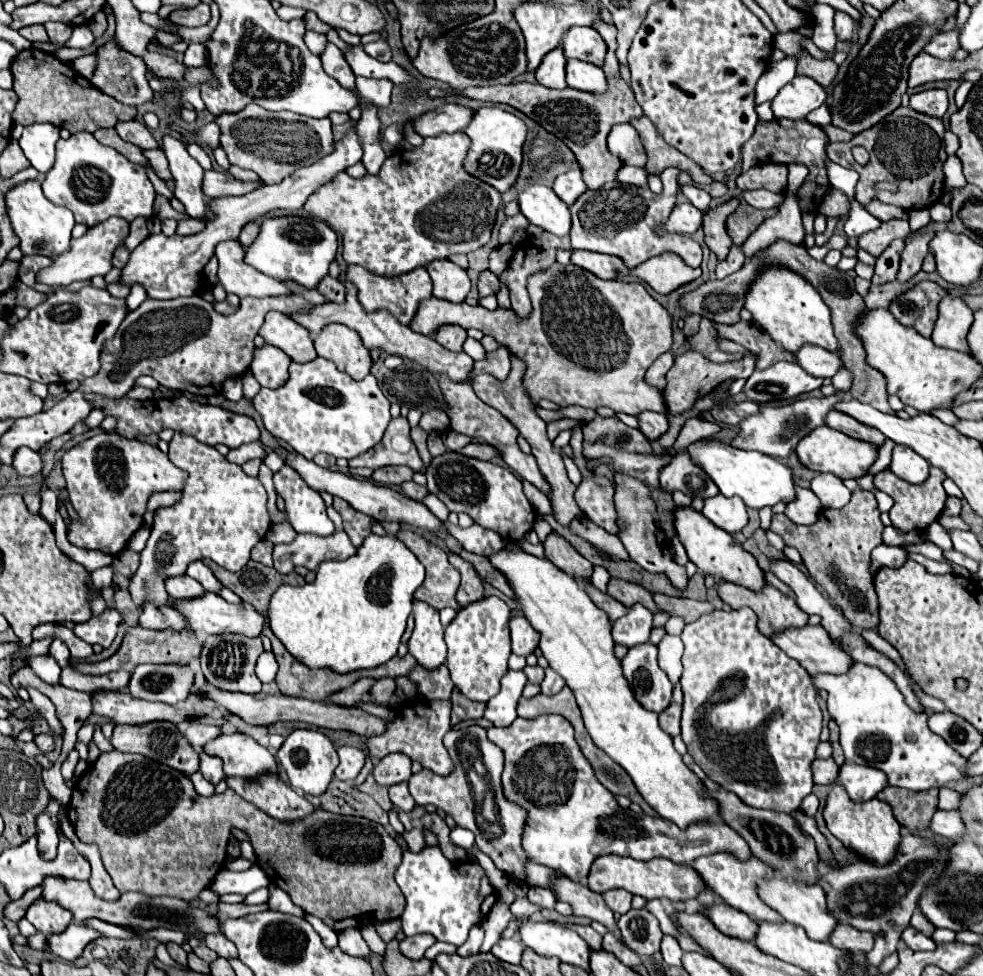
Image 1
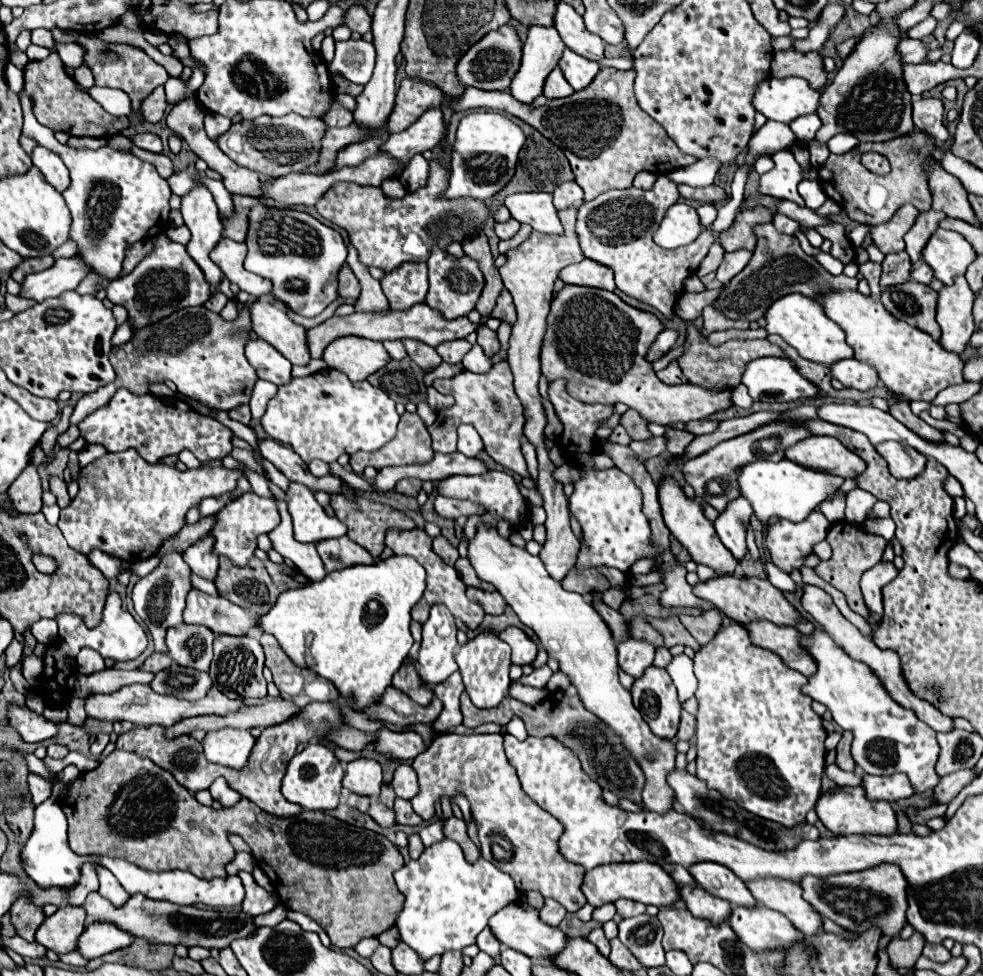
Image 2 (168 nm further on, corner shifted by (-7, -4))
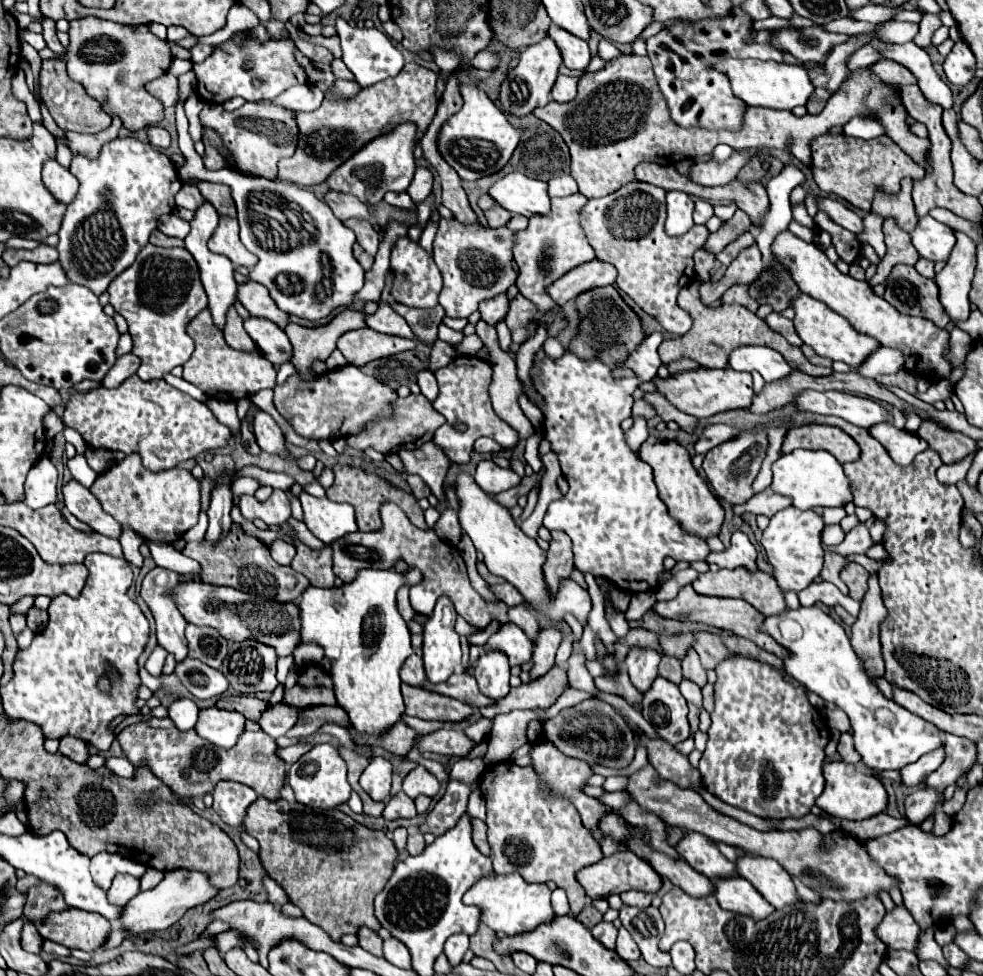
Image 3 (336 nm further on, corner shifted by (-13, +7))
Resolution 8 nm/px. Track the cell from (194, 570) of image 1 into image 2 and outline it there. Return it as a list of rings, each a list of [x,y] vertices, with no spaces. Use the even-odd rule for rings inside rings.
[[[211,536],[195,542],[183,552],[185,562],[189,564],[191,572],[197,574],[199,578],[205,580],[215,580],[217,578],[217,556],[211,556]]]

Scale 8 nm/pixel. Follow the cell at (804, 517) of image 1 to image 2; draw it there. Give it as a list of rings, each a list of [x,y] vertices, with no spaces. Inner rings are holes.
[[[813,510],[803,522],[779,520],[777,524],[769,526],[767,548],[773,562],[785,572],[801,568],[803,556],[811,554],[813,546],[827,538],[829,526],[831,524],[821,510]]]

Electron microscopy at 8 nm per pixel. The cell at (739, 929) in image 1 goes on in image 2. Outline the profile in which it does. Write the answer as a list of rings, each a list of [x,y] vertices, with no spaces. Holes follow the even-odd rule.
[[[681,886],[681,896],[695,918],[709,920],[711,924],[721,924],[731,916],[731,904],[713,898],[701,886]]]

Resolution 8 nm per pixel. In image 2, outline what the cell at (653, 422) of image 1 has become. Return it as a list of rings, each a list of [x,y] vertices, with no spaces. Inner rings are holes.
[[[671,426],[665,430],[665,446],[667,446],[667,452],[669,452],[669,454],[679,456],[691,440],[693,440],[693,434],[691,434],[691,432],[675,430],[675,428],[671,428]]]

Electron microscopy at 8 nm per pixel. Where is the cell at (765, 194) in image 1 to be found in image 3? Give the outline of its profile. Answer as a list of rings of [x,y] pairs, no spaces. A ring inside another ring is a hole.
[[[819,199],[819,209],[825,211],[825,213],[829,213],[829,217],[831,217],[837,225],[849,229],[849,231],[855,233],[855,235],[865,229],[865,227],[863,227],[863,219],[861,219],[855,211],[847,209],[847,207],[845,207],[843,203],[839,203],[839,201]]]

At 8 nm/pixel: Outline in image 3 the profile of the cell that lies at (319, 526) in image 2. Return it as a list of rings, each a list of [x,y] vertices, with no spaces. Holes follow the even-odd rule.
[[[301,493],[299,501],[303,505],[307,529],[325,545],[331,545],[333,541],[357,531],[351,505],[333,503],[327,497],[317,499],[307,493]]]

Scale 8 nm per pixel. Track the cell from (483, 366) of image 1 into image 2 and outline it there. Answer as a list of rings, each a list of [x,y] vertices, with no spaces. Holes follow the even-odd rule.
[[[507,360],[497,362],[493,370],[487,374],[475,374],[475,372],[463,370],[455,378],[435,380],[433,386],[441,394],[451,394],[455,398],[455,404],[451,408],[439,410],[437,420],[429,426],[435,452],[455,452],[457,450],[457,428],[461,424],[473,424],[485,444],[487,454],[495,462],[499,462],[501,466],[505,466],[507,470],[513,470],[515,474],[523,478],[531,478],[527,472],[527,462],[521,454],[523,410],[513,390],[513,374],[511,374],[511,366]]]

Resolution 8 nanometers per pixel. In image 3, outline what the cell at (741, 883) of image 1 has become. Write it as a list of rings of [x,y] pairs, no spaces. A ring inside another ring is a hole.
[[[687,831],[675,851],[699,873],[707,875],[709,879],[717,879],[717,877],[735,877],[735,863],[731,863],[729,859],[725,859],[719,849],[715,845],[711,845],[711,841],[695,831]]]

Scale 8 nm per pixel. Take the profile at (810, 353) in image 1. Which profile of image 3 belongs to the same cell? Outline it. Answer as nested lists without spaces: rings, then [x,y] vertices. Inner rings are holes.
[[[881,347],[877,349],[877,353],[873,357],[869,357],[869,361],[865,365],[861,365],[861,375],[877,379],[881,375],[887,373],[897,373],[905,367],[905,355],[899,349],[891,349],[891,347]]]

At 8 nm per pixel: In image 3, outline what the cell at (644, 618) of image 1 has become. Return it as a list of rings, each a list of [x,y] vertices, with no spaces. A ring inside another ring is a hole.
[[[631,649],[627,659],[625,659],[625,667],[627,673],[631,677],[631,683],[637,687],[637,691],[645,693],[649,691],[649,687],[653,685],[655,677],[657,677],[657,667],[659,667],[661,655],[655,653],[653,649]]]

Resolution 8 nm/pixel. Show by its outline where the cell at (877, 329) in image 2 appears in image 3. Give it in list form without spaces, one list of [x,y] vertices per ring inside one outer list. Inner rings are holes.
[[[781,231],[771,243],[771,251],[777,257],[777,261],[785,265],[785,269],[791,273],[801,293],[807,293],[815,297],[817,301],[823,301],[835,313],[845,315],[845,319],[849,319],[849,323],[859,333],[877,337],[877,341],[881,341],[881,345],[885,347],[901,349],[907,355],[907,359],[909,359],[909,353],[917,355],[915,365],[919,367],[919,371],[925,373],[927,369],[931,369],[935,377],[941,377],[941,379],[949,377],[951,363],[945,359],[945,353],[949,351],[947,329],[939,329],[931,321],[925,321],[925,319],[897,315],[895,309],[883,297],[877,297],[873,293],[867,281],[857,281],[849,275],[843,275],[815,243],[807,243],[795,237],[791,231]]]

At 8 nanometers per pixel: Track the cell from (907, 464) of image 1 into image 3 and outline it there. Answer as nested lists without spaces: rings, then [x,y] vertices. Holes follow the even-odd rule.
[[[879,423],[869,427],[867,431],[873,439],[877,439],[887,449],[889,457],[897,465],[909,465],[917,453],[929,447],[919,435],[909,433],[905,429],[897,429],[893,423]]]

